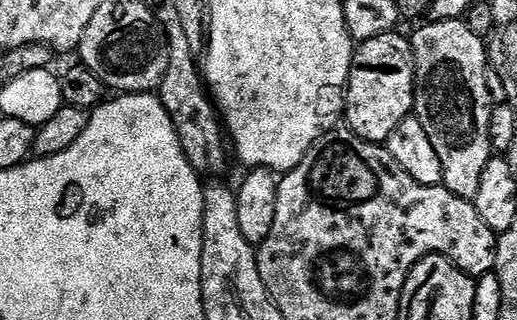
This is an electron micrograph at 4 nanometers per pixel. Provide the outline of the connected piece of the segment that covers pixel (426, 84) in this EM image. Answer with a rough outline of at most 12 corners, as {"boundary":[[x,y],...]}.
{"boundary":[[410,32],[415,110],[442,186],[474,200],[493,158],[484,40]]}

